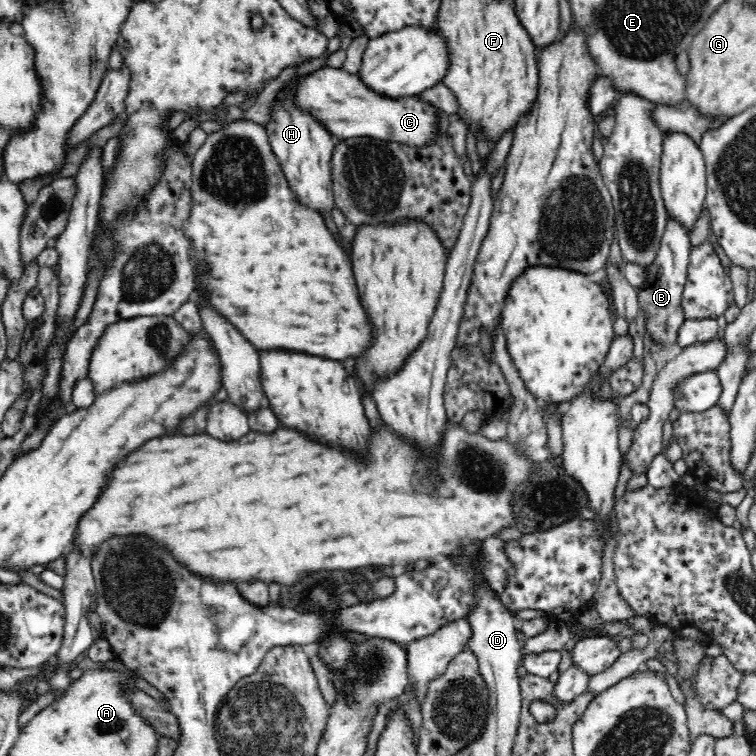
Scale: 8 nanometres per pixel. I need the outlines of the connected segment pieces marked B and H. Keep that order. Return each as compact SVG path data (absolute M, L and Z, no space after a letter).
M669 216L669 222L662 232L658 254L656 254L654 262L645 269L646 280L635 288L639 307L645 314L646 332L650 334L652 340L663 345L677 342L678 330L687 319L684 309L682 309L682 292L686 286L690 264L689 254L692 246L690 245L689 231L681 224Z
M305 76L294 78L288 82L276 96L277 102L272 106L272 116L265 125L271 148L281 164L281 169L289 182L289 187L296 193L304 207L312 209L322 218L330 216L335 208L334 195L331 188L332 177L330 160L336 140L317 118L309 111L296 106L294 88Z

